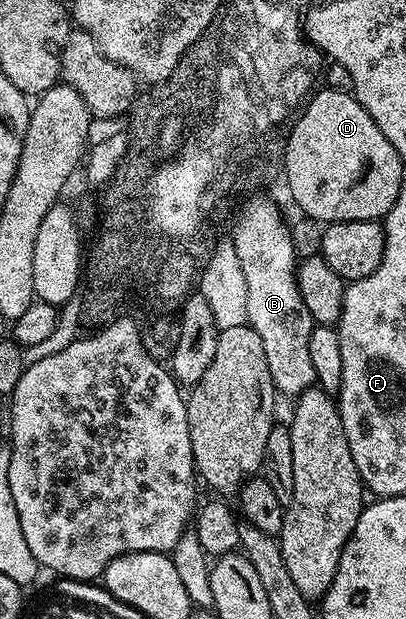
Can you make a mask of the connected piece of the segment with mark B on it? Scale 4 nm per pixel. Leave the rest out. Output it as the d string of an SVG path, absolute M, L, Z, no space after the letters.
M251 196L239 210L239 219L235 222L233 241L237 260L241 260L241 272L245 272L245 288L249 291L249 308L247 309L247 325L261 336L261 344L265 347L265 360L269 364L271 379L280 395L298 396L316 385L313 360L309 360L309 336L317 325L309 308L305 308L305 300L299 291L297 277L297 257L295 258L295 242L291 239L291 230L283 223L283 214L275 202L267 198Z

